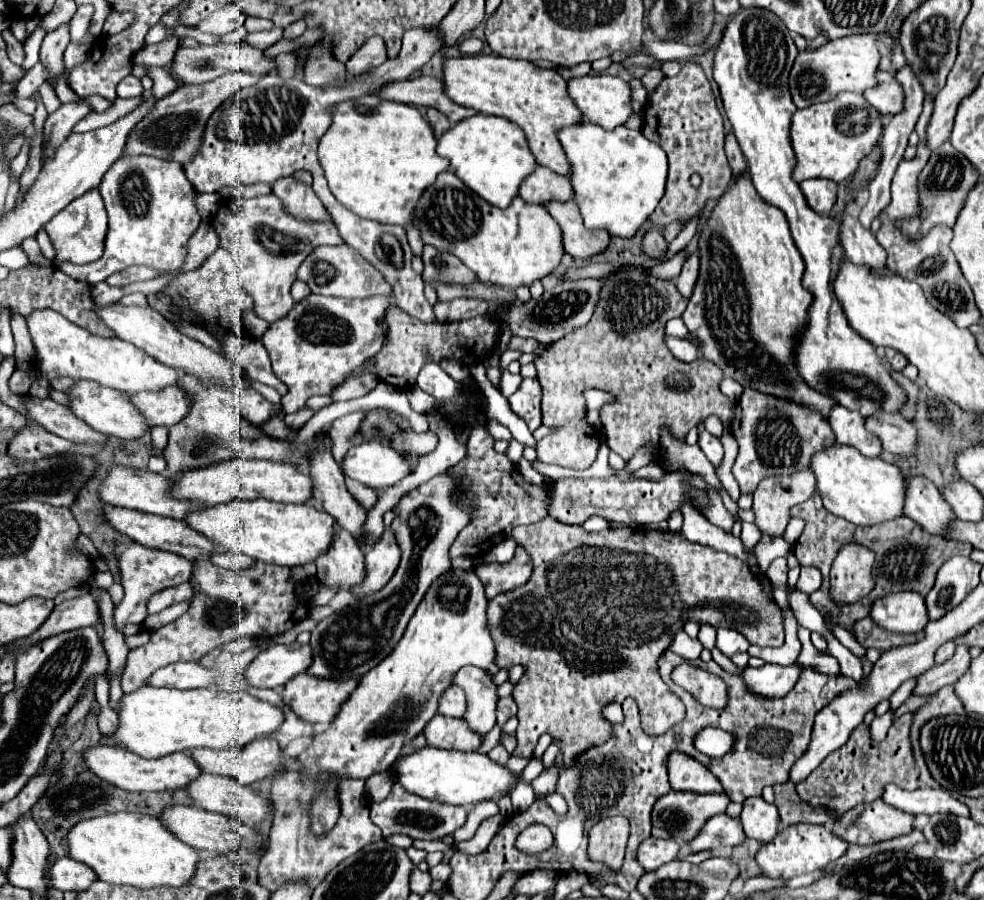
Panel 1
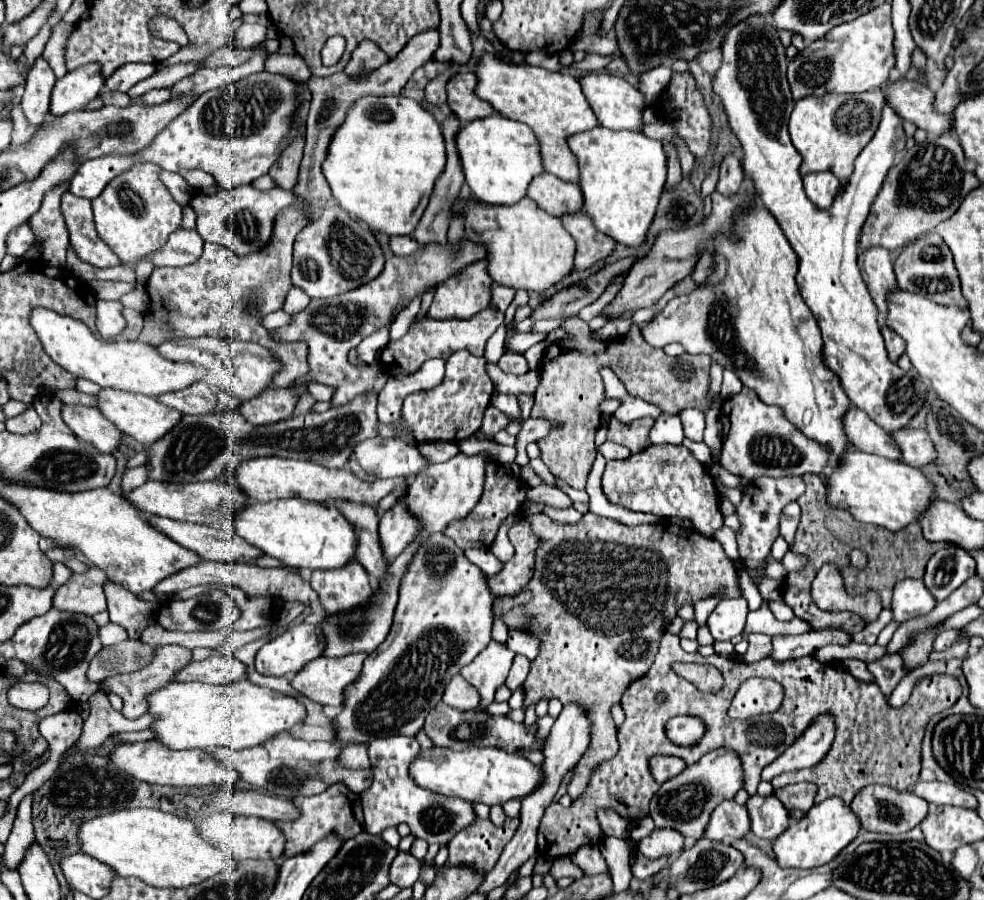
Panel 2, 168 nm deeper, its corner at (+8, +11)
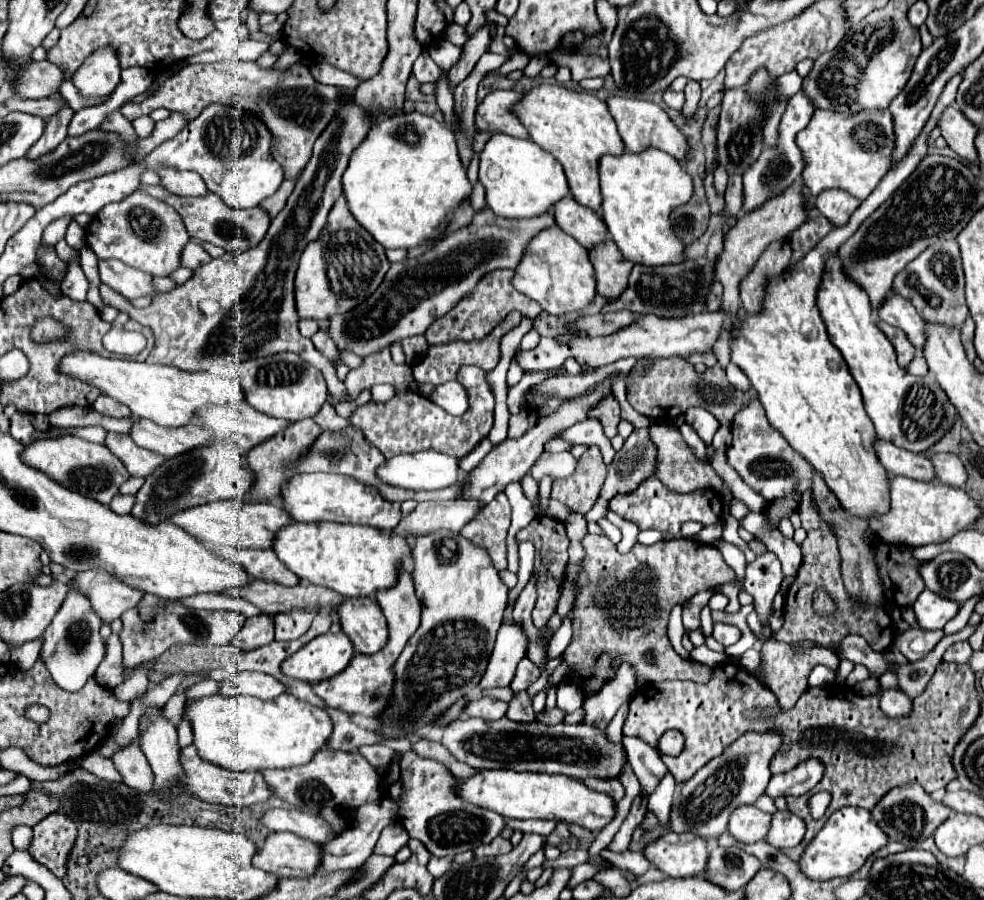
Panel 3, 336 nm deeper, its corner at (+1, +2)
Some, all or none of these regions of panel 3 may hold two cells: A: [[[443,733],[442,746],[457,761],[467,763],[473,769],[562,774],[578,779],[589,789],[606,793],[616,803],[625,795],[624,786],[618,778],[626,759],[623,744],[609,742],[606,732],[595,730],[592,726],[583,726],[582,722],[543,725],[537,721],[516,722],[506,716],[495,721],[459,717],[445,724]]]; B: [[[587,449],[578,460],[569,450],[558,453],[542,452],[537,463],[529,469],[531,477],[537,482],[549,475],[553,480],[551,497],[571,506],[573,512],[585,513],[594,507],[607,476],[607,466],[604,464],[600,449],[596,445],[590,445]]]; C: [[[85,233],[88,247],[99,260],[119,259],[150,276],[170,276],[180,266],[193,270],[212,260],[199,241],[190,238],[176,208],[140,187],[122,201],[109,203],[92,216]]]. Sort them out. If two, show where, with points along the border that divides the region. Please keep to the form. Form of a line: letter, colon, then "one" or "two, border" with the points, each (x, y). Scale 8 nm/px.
A: two, border (617, 778), (601, 779), (588, 776), (578, 779)
B: two, border (577, 460), (572, 472), (562, 478), (555, 478), (553, 480)
C: two, border (191, 238), (179, 252), (179, 263), (181, 265)

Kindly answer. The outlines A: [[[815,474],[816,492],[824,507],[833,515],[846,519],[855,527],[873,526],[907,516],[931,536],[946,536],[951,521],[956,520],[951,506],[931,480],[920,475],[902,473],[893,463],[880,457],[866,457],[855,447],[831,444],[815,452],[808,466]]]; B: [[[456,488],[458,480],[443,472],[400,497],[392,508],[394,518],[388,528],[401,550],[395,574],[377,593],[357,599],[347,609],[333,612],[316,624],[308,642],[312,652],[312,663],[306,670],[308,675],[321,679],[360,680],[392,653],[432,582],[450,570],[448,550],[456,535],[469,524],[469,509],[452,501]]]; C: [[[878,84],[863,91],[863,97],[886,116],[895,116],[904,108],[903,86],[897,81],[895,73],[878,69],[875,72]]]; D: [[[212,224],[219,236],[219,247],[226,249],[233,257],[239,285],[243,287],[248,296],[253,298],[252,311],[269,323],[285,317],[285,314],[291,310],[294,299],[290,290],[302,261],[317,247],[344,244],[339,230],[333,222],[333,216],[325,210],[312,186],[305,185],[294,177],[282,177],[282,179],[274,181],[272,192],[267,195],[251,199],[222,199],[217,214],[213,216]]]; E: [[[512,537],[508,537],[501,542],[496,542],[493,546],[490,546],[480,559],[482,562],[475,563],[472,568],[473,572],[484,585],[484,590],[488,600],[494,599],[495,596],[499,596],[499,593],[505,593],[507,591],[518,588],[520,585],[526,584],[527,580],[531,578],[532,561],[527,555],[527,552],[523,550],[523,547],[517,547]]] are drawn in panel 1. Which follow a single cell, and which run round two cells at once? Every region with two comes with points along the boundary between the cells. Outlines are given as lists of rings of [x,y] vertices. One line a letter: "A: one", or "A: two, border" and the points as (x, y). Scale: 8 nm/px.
A: two, border (905, 475), (905, 499), (901, 509), (903, 514)
B: one
C: one
D: two, border (271, 192), (280, 200), (282, 208), (295, 218), (306, 221), (330, 221), (333, 224)
E: two, border (516, 546), (512, 557), (506, 563), (482, 562)

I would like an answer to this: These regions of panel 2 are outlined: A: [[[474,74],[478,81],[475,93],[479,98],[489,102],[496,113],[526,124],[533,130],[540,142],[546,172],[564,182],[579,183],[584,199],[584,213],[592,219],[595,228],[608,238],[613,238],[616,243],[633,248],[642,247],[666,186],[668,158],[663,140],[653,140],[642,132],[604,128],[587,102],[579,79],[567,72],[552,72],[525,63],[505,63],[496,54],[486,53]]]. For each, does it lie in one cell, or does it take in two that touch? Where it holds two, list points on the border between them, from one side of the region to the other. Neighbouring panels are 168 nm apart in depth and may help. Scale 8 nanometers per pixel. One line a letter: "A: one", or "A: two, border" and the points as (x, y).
A: two, border (599, 125), (579, 133), (574, 133), (567, 140), (568, 146), (577, 160), (579, 183)

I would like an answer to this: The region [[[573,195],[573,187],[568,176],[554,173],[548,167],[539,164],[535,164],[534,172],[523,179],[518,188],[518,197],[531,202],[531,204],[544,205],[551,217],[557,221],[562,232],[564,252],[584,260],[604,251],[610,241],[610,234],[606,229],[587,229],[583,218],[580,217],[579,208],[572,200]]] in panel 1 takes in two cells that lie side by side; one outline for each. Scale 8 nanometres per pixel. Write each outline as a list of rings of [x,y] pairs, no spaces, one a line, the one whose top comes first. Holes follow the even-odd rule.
[[[535,164],[534,172],[523,179],[518,188],[518,197],[536,205],[544,205],[551,200],[569,201],[573,195],[568,176],[554,173],[548,167],[539,164]]]
[[[551,200],[544,206],[559,224],[564,252],[584,260],[607,248],[610,241],[609,232],[606,229],[587,229],[575,201]]]

